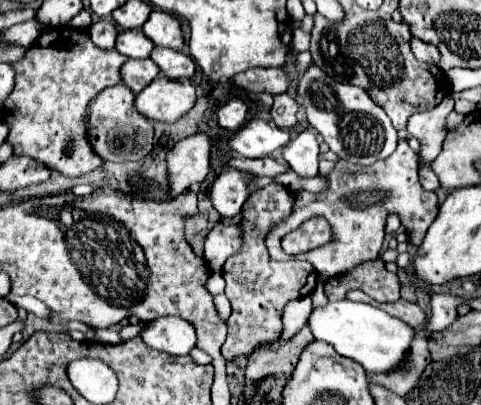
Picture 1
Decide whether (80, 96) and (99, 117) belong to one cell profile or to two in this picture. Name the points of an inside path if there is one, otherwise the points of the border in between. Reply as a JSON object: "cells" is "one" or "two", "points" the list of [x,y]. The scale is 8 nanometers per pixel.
{"cells":"two","points":[[106,163],[102,157],[99,157],[98,153],[95,153],[88,138],[90,104],[101,91],[122,82]]}

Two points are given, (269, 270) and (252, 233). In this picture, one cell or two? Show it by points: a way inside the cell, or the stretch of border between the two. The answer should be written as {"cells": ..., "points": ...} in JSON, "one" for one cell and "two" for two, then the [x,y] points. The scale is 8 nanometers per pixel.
{"cells":"one","points":[[258,266]]}

